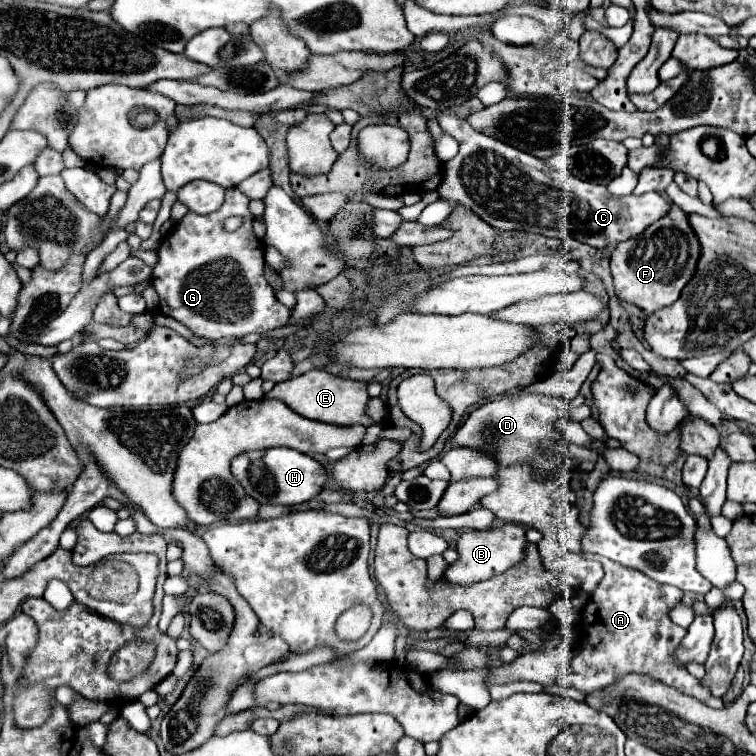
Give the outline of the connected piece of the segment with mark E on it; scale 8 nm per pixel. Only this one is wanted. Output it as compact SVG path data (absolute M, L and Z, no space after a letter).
M314 369L314 371L308 371L308 373L298 375L294 379L288 379L284 383L276 383L276 387L268 395L264 395L264 399L280 399L292 411L300 413L302 417L324 421L324 423L334 423L334 425L360 423L364 427L376 425L372 421L372 417L366 415L366 405L370 401L370 395L366 391L366 383L338 377L338 375L332 375L328 371Z

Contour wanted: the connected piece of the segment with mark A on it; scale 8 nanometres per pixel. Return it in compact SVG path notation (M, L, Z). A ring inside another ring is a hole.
M598 555L586 557L602 563L604 579L596 585L590 601L580 615L580 649L576 651L576 659L582 661L582 671L570 671L570 675L566 675L566 685L580 689L582 693L590 693L612 685L628 671L638 671L692 697L698 697L712 709L724 707L724 701L708 695L708 689L704 689L696 677L692 677L680 663L676 663L674 651L684 639L686 629L674 625L668 619L668 611L672 605L682 601L682 591L676 587L660 585L646 575L640 575L640 571L620 567L610 559Z

